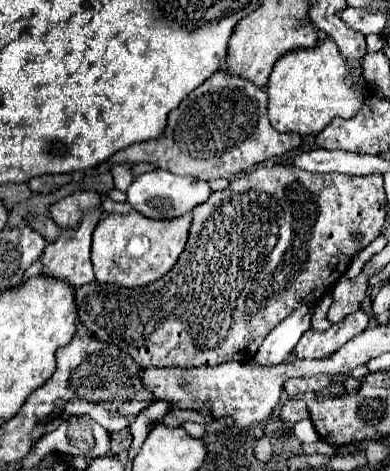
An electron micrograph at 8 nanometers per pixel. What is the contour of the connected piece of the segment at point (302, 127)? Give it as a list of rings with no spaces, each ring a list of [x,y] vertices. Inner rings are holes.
[[[327,37],[311,49],[295,49],[279,57],[267,83],[267,95],[271,125],[281,133],[293,131],[299,135],[317,135],[335,117],[349,119],[363,105],[363,91],[355,87],[345,59]]]

